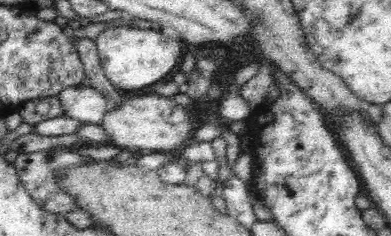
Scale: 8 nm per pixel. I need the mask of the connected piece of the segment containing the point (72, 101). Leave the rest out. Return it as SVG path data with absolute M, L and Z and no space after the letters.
M70 87L58 97L65 116L74 120L102 126L102 119L109 113L105 95L92 87Z

